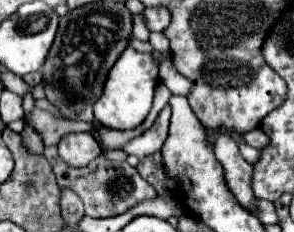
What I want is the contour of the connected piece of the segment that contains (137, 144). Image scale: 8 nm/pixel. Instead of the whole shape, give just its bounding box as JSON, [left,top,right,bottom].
[122,106,172,158]

